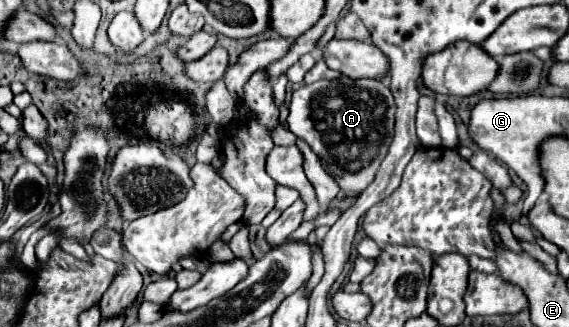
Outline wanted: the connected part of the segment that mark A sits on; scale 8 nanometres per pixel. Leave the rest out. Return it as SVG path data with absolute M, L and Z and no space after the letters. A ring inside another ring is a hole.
M342 75L334 81L302 85L292 93L290 131L312 147L344 193L360 193L374 179L394 139L394 113L394 97L382 81L350 81Z

